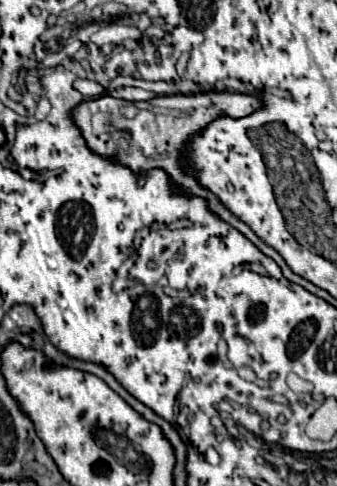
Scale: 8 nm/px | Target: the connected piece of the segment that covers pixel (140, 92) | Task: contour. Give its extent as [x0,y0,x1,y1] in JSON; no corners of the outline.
[116,87,150,101]

